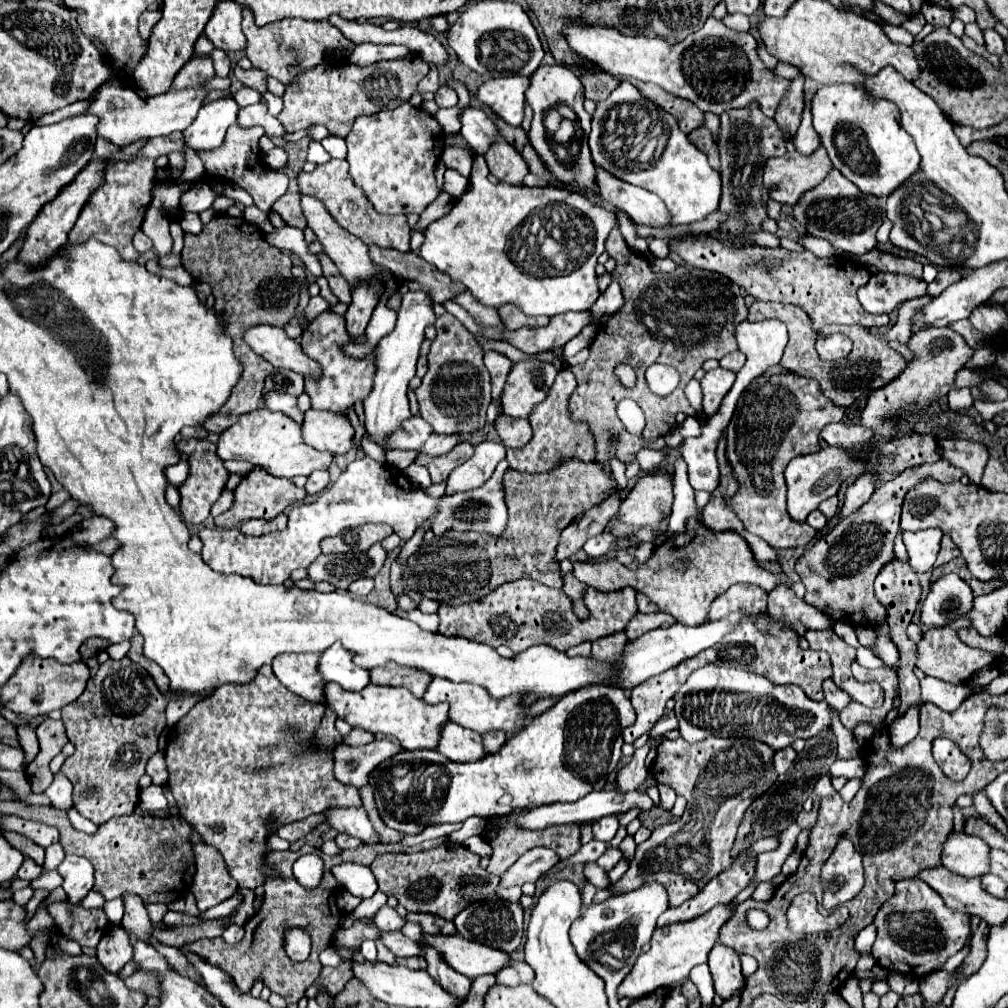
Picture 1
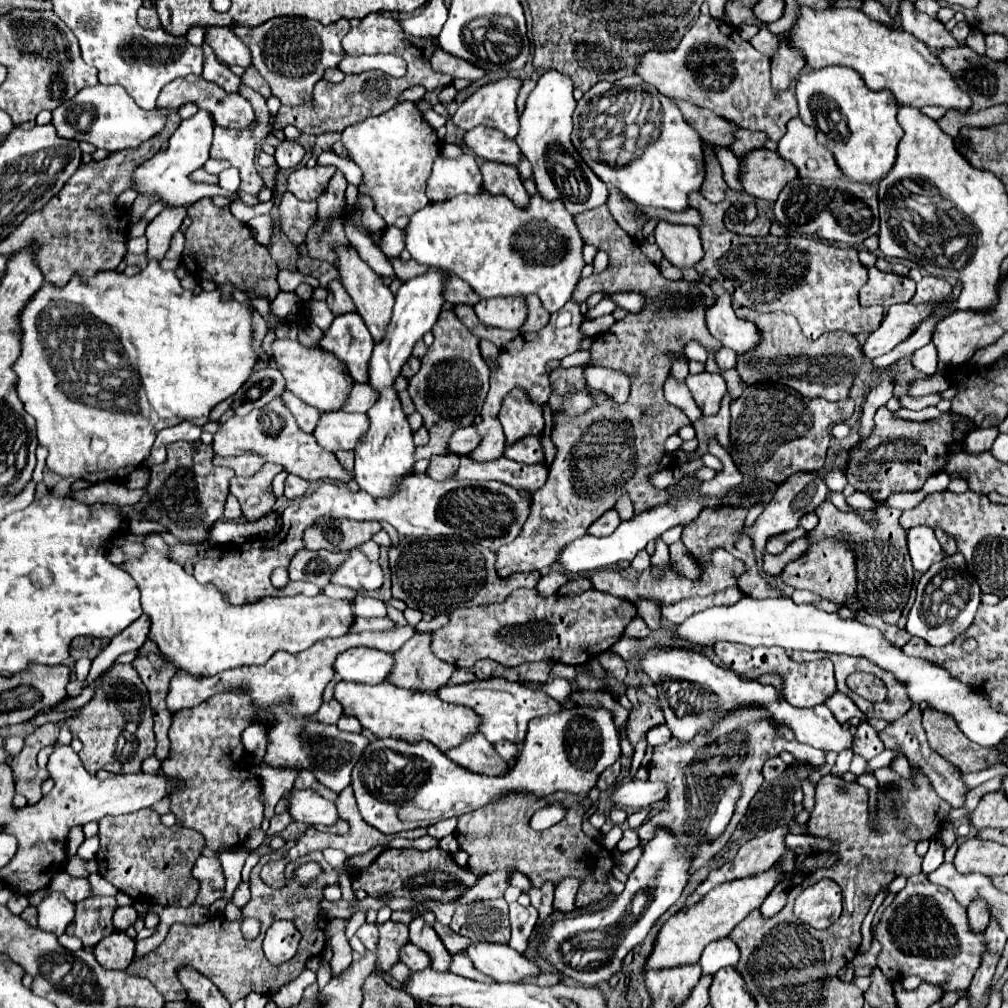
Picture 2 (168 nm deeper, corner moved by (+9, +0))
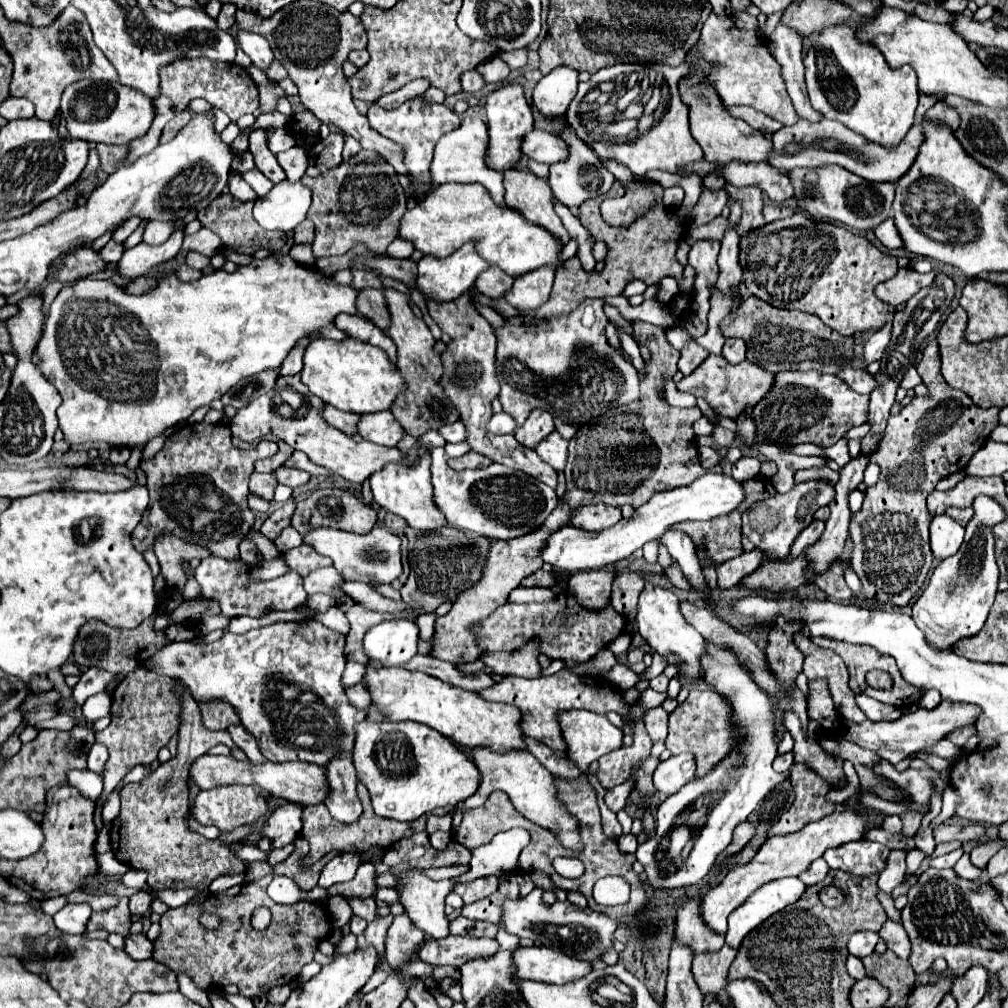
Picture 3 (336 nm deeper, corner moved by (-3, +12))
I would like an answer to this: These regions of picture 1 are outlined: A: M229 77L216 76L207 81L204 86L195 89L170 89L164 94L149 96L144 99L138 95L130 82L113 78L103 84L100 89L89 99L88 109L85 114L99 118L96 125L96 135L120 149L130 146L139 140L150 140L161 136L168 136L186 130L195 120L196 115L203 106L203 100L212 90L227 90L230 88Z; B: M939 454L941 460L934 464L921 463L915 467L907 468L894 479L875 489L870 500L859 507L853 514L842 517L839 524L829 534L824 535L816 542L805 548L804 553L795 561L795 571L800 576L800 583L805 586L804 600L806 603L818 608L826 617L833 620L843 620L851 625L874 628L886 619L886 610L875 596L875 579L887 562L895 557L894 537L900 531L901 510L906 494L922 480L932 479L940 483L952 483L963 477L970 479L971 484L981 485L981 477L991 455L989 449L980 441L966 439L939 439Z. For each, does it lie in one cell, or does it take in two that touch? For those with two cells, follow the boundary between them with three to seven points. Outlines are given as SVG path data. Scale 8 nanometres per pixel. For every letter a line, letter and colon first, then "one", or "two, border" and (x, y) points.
A: one
B: two, border (941, 459), (947, 459), (959, 467), (966, 475)

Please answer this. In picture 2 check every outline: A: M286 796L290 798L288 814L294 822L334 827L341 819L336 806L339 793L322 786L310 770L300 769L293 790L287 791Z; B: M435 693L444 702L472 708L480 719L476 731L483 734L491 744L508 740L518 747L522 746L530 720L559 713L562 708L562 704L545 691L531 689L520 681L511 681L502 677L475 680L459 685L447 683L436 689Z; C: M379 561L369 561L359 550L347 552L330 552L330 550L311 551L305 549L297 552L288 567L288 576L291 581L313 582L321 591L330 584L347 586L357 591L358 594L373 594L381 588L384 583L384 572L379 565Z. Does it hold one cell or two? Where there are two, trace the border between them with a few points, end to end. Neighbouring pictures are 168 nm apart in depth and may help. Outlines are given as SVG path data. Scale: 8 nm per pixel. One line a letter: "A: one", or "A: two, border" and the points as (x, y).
A: two, border (293, 790), (310, 788), (335, 803)
B: one
C: two, border (350, 551), (347, 558), (330, 577), (331, 581)

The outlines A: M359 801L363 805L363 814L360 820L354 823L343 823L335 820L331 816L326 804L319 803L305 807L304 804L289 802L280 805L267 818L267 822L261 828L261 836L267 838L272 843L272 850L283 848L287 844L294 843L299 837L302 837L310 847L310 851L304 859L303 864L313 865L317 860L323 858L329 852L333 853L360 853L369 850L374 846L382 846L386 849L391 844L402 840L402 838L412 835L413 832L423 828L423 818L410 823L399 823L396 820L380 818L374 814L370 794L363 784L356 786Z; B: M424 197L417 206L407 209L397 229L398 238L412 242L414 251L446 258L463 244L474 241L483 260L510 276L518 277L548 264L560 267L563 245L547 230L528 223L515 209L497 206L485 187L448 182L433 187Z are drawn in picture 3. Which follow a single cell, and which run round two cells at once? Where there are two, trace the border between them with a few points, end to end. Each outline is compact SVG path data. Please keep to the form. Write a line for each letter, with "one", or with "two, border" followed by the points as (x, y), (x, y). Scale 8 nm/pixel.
A: two, border (306, 807), (301, 817), (301, 836)
B: one

